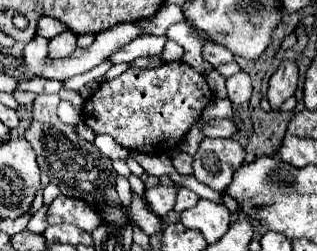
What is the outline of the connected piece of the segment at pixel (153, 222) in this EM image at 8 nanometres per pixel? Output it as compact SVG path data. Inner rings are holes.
M136 197L132 201L132 223L140 225L146 235L158 233L160 231L160 225L162 225L160 217L156 217L152 211L148 211L144 199L136 199Z

